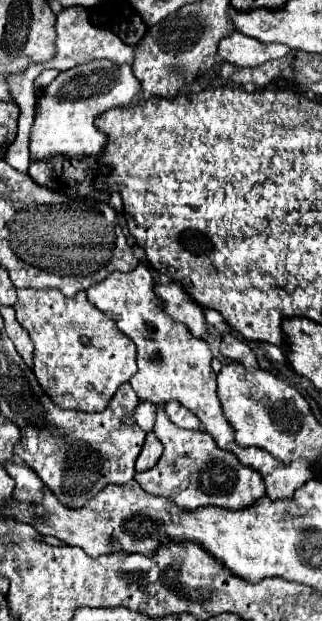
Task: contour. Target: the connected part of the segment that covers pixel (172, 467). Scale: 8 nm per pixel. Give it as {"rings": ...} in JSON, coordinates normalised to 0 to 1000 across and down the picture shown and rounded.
{"rings":[[[484,654],[478,699],[503,712],[509,728],[472,754],[447,760],[422,760],[416,767],[416,773],[453,792],[478,799],[528,802],[540,812],[578,821],[609,821],[627,815],[752,821],[752,818],[783,815],[783,808],[795,808],[801,802],[826,795],[820,776],[795,757],[752,750],[720,728],[677,721],[665,705],[646,696],[571,692],[571,689],[540,686],[516,670],[509,654]]]}

